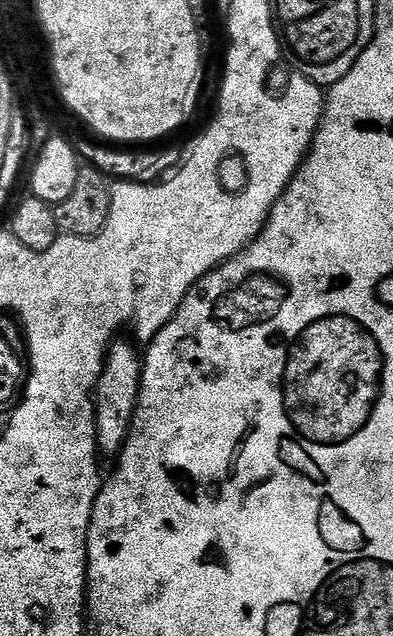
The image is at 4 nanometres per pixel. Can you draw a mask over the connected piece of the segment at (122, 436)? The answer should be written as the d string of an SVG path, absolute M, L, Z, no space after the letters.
M118 338L109 345L109 353L105 356L105 365L101 371L101 377L97 383L97 390L93 398L93 409L97 419L97 443L96 447L105 456L116 457L125 440L135 418L137 399L141 393L141 370L143 356L138 345L132 339Z

